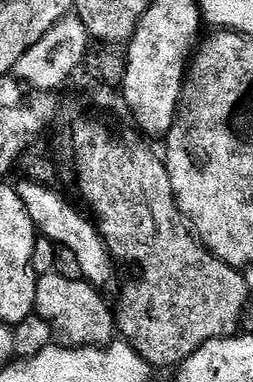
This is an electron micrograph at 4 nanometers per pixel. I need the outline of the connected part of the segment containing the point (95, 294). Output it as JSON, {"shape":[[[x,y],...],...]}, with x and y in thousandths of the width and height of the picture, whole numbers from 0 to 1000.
{"shape":[[[217,715],[162,717],[142,733],[138,822],[162,825],[206,853],[206,874],[257,908],[423,908],[462,885],[447,806],[407,783],[399,764],[332,730],[281,730]]]}

